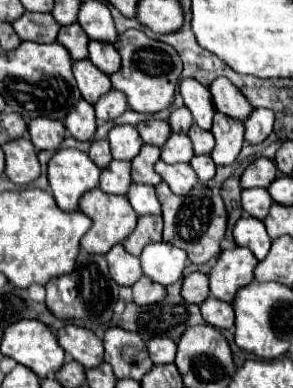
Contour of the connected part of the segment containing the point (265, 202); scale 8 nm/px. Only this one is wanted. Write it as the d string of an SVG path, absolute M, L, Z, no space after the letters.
M253 187L253 189L245 189L243 191L241 205L249 215L253 215L257 219L265 219L265 215L269 213L269 207L273 205L273 199L271 199L267 189Z

